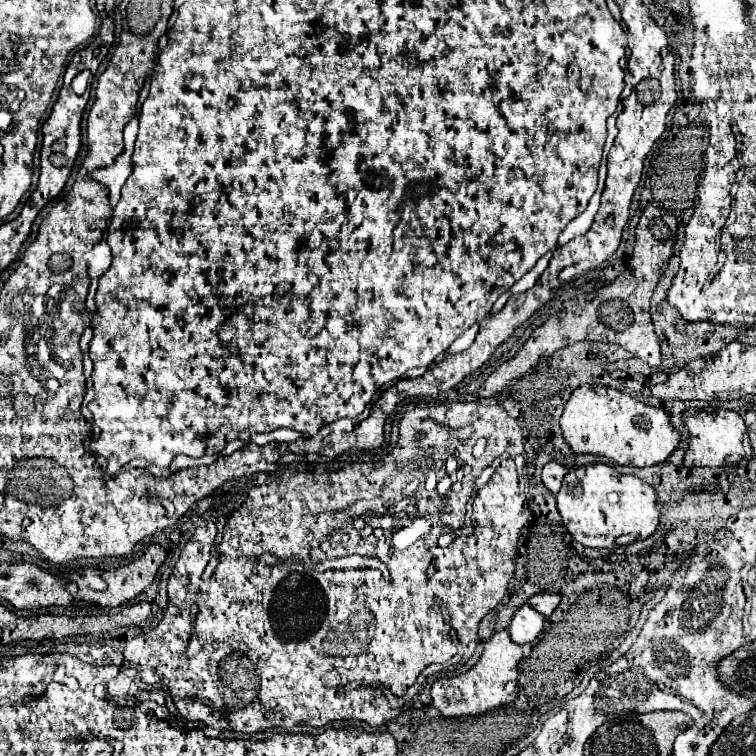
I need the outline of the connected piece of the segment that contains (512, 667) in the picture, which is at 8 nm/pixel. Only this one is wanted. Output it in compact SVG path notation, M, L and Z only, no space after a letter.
M506 630L496 632L490 640L484 642L482 656L474 668L470 668L464 674L456 674L452 678L438 678L432 688L432 704L434 708L446 716L446 718L456 718L456 716L476 716L486 710L510 704L516 700L516 678L518 678L518 662L522 658L522 648L514 644L508 636Z

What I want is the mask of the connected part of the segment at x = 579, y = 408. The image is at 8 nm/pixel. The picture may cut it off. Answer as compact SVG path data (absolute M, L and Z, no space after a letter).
M580 386L564 404L560 418L566 444L576 454L600 454L622 466L652 466L668 460L678 446L678 432L670 426L668 414L662 408L648 406L624 392L600 386Z

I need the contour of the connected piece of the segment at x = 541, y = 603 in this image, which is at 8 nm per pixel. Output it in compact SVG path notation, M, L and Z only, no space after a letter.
M544 592L544 594L538 594L536 598L528 600L528 606L534 608L536 612L544 614L544 616L550 616L554 612L554 608L558 606L558 602L560 602L560 596L558 594L546 594Z

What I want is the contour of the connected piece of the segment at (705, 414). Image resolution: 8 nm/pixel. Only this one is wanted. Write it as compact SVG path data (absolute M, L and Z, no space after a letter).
M724 408L682 412L682 422L690 434L690 444L684 454L686 466L722 466L722 464L746 464L752 458L752 448L746 432L746 424L740 414Z

